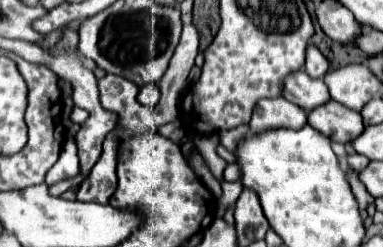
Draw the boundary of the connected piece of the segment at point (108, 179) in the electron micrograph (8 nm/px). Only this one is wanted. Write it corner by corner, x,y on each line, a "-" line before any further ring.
116,142
110,144
110,154
102,154
98,164
90,170
90,176
80,184
76,200
80,202
104,202
108,204
110,196
116,190

